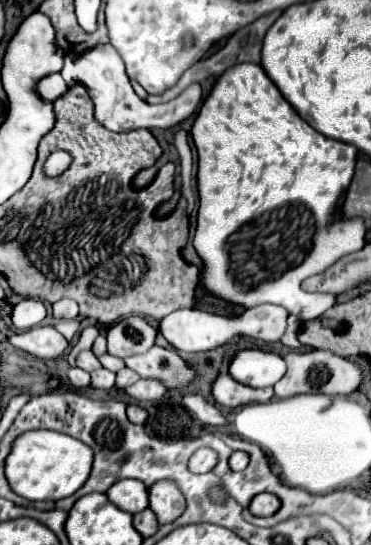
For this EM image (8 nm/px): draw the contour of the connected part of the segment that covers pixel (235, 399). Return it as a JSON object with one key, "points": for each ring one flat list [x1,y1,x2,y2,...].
{"points":[[219,374,211,384,211,394,217,404,239,408,249,402,269,402,273,398,273,388,251,388,235,382,229,374]]}

